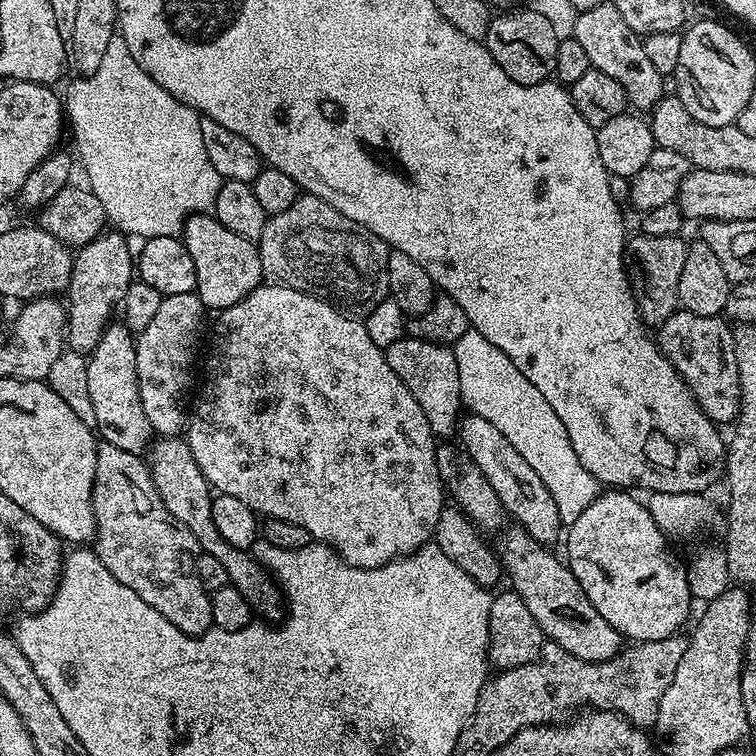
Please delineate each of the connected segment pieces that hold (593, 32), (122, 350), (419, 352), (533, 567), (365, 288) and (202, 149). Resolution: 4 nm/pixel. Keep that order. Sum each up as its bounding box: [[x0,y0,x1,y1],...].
[[571,2,666,109],[86,322,154,453],[384,334,462,438],[494,526,622,662],[258,194,389,318],[62,34,222,241]]

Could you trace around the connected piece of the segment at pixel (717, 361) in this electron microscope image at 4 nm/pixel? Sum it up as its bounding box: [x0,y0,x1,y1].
[658,310,740,426]

